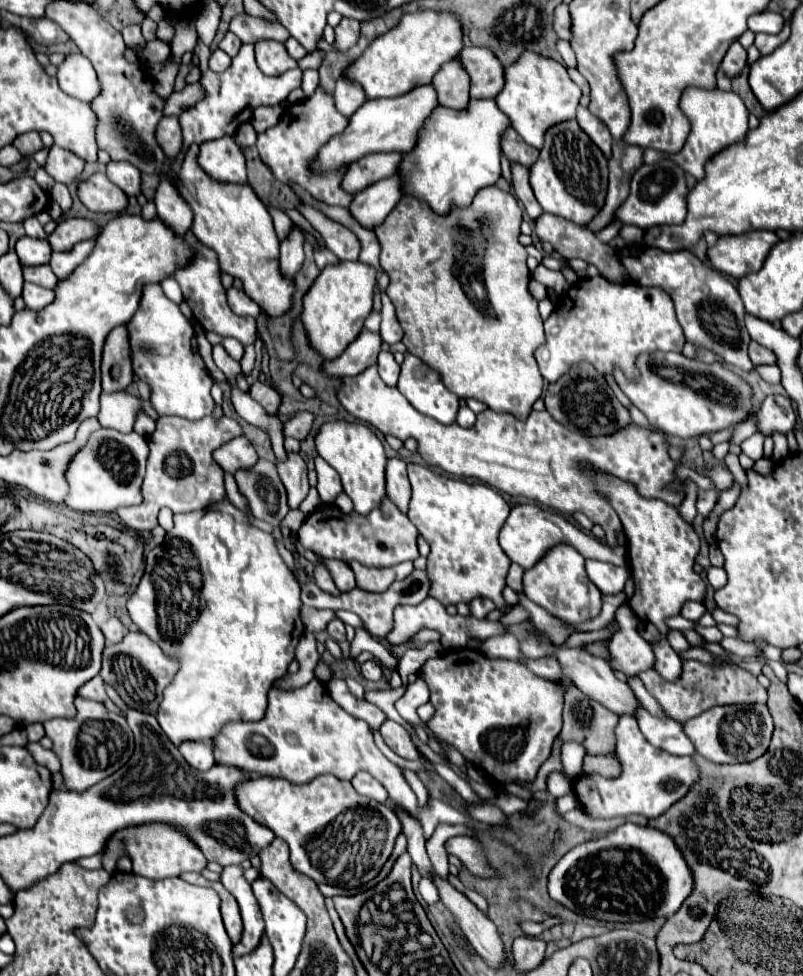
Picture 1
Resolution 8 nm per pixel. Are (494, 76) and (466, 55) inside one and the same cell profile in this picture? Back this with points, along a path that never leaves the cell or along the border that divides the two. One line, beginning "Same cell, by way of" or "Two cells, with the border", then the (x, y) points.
Same cell, by way of (493, 65)

